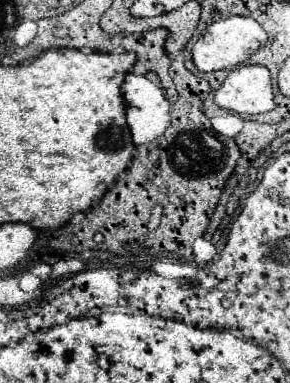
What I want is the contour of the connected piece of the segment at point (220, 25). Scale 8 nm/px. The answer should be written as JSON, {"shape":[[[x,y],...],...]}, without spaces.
{"shape":[[[229,17],[229,19],[221,19],[211,23],[195,41],[193,49],[191,49],[191,57],[193,63],[199,71],[219,71],[219,69],[233,69],[235,65],[243,63],[249,59],[249,55],[253,55],[263,43],[267,41],[267,33],[263,31],[263,27],[251,19],[251,17]]]}

